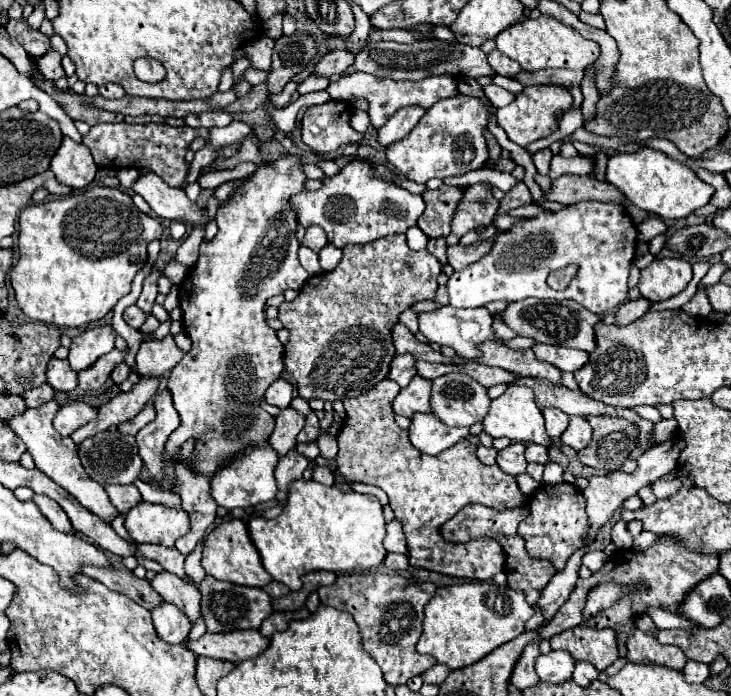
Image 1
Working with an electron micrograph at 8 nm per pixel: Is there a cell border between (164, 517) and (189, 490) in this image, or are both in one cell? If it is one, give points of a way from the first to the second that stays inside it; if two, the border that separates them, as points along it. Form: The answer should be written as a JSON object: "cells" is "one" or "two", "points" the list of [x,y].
{"cells":"two","points":[[175,547],[176,540],[188,534],[188,532],[191,529],[189,514],[182,508]]}

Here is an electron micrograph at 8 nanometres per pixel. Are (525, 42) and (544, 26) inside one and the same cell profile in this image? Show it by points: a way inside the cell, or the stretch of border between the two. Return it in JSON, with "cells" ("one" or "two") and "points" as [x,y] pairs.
{"cells":"one","points":[[532,35]]}

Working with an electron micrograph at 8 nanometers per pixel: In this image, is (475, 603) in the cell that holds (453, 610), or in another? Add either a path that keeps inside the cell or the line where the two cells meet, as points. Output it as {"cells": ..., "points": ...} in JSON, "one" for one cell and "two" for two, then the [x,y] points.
{"cells":"one","points":[[463,610]]}

